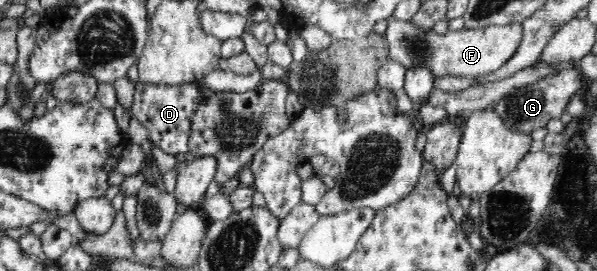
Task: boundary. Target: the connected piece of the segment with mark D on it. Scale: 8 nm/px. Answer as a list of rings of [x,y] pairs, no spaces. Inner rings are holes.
[[[137,83],[130,114],[146,129],[149,140],[165,153],[174,155],[188,152],[190,116],[198,108],[206,90],[199,84],[156,85]]]

